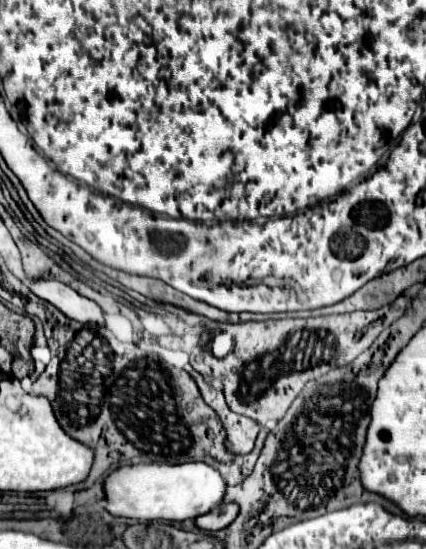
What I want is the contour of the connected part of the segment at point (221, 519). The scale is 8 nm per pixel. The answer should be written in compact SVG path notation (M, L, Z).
M224 502L220 504L218 508L210 510L208 514L202 514L196 518L196 524L202 528L202 530L208 530L208 532L216 532L216 530L222 530L226 526L230 526L236 516L238 516L238 504L236 502Z

